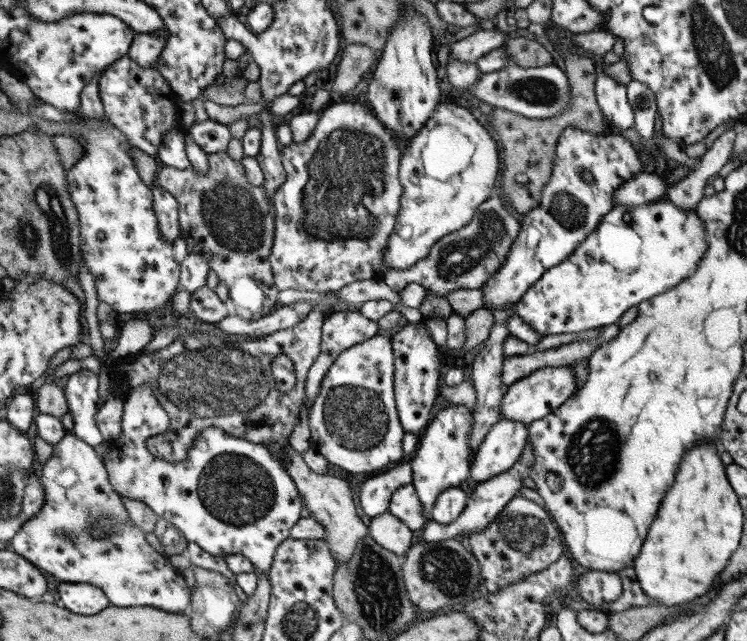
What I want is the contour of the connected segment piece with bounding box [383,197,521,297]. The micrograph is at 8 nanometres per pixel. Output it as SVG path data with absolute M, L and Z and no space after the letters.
M490 198L478 206L465 227L437 240L425 258L408 269L385 272L383 280L394 292L401 294L412 283L420 284L444 297L458 288L480 289L504 265L518 238L520 227L521 221L512 216L512 212L504 206L504 200Z

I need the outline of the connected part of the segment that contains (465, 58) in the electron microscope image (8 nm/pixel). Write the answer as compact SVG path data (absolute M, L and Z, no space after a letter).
M478 28L469 36L454 41L451 47L450 60L452 62L476 63L477 60L490 51L501 48L511 30L499 31L497 28L485 30Z

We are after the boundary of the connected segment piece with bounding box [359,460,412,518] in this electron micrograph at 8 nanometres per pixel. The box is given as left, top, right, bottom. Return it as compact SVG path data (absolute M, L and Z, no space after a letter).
M406 460L395 464L385 473L370 476L359 488L362 512L371 518L388 513L394 492L411 483L411 473L411 466Z

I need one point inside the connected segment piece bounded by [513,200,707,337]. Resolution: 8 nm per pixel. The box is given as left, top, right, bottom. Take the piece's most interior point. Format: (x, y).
(634, 254)

